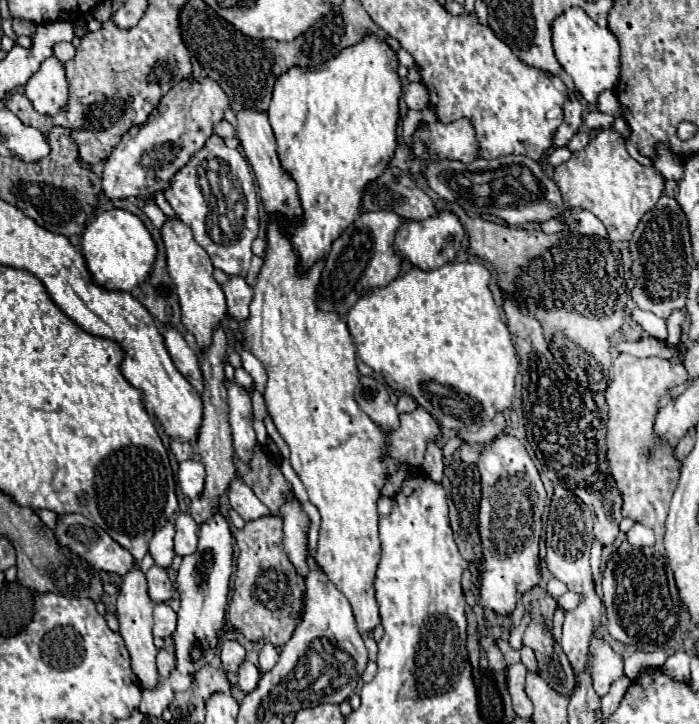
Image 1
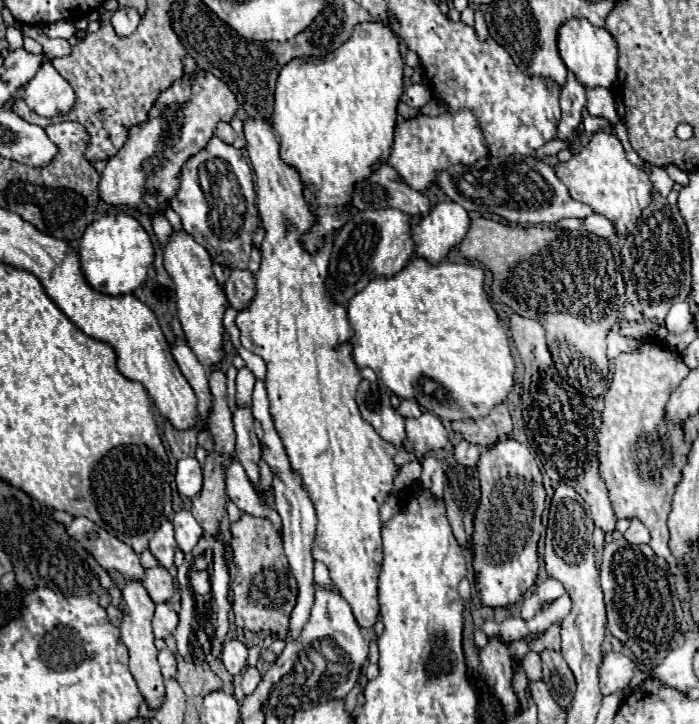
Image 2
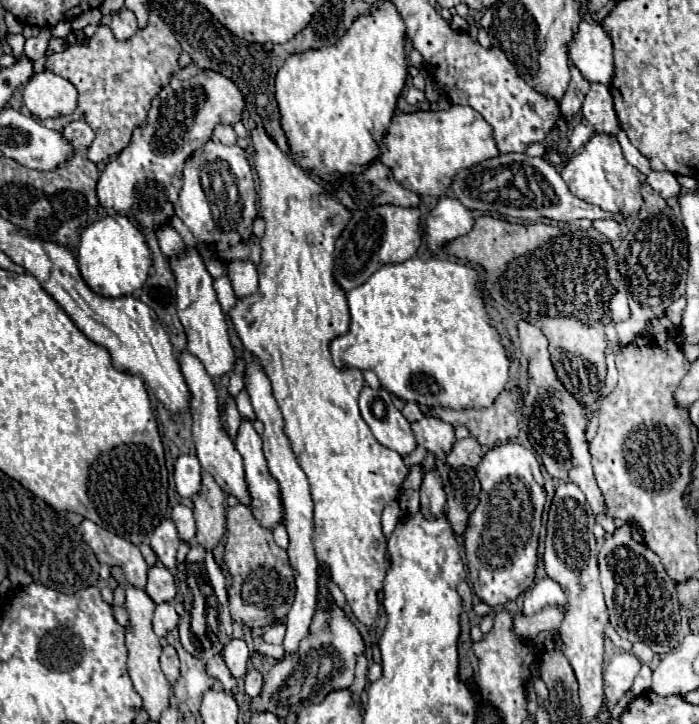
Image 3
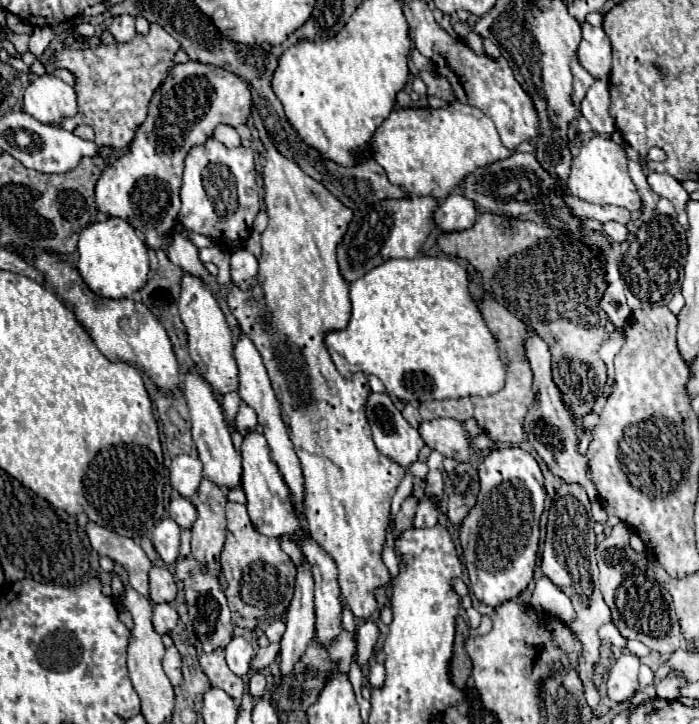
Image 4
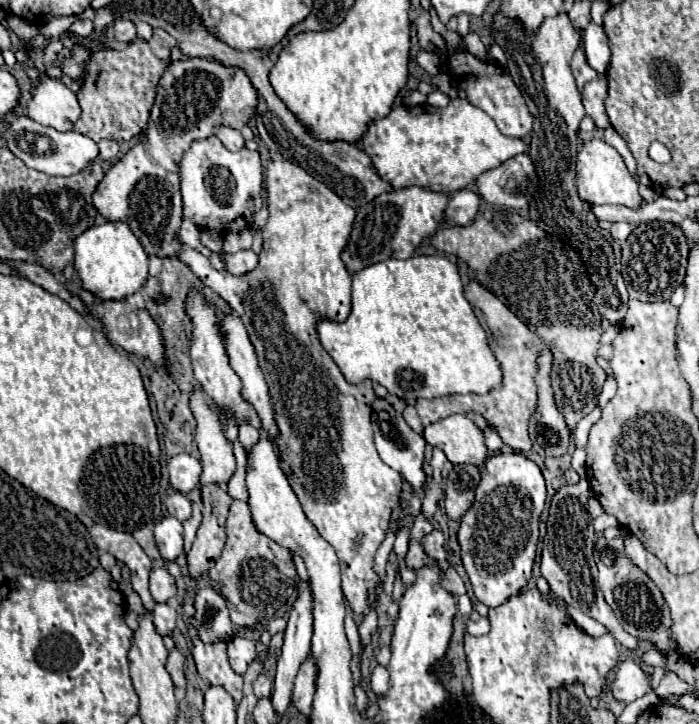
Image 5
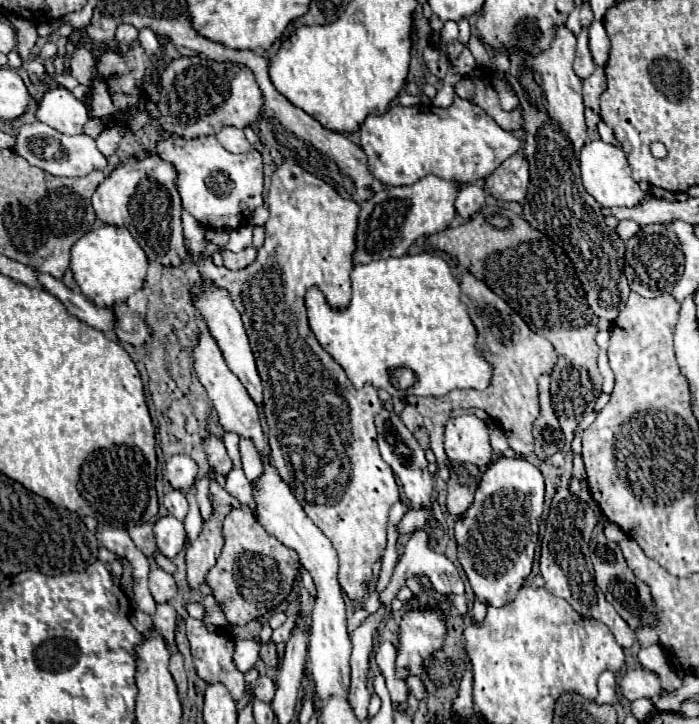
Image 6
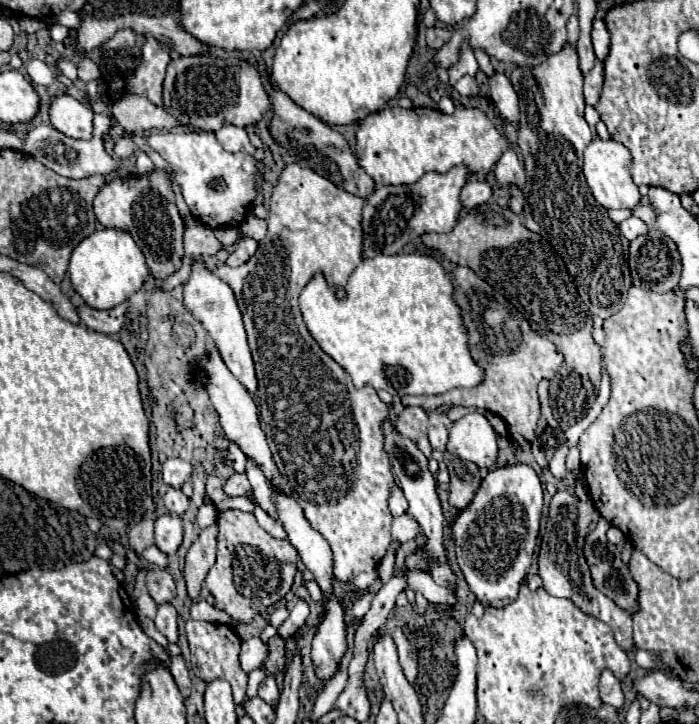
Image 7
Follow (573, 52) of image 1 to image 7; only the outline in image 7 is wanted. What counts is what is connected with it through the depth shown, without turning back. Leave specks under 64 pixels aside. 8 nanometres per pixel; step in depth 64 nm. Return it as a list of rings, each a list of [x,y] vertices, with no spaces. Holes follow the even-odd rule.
[[[594,20],[592,26],[592,44],[598,60],[606,60],[608,48],[610,48],[610,34],[606,30],[606,24],[602,20]]]

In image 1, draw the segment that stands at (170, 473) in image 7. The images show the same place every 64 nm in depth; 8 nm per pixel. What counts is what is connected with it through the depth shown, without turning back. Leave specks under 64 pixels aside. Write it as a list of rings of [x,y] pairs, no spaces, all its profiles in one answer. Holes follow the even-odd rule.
[[[184,460],[180,462],[180,470],[178,470],[178,484],[184,492],[184,496],[188,498],[196,498],[202,494],[204,488],[204,464],[196,462],[196,460]]]

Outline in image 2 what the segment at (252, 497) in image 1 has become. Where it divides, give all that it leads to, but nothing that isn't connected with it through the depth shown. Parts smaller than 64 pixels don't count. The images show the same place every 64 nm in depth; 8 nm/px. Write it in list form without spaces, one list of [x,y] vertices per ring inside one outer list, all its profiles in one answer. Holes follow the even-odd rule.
[[[232,458],[232,462],[228,462],[228,466],[224,466],[224,472],[226,472],[226,494],[228,494],[228,498],[234,500],[242,512],[272,520],[272,524],[282,532],[280,516],[276,514],[276,510],[266,506],[262,502],[262,498],[256,494],[256,490],[250,484],[240,460]]]

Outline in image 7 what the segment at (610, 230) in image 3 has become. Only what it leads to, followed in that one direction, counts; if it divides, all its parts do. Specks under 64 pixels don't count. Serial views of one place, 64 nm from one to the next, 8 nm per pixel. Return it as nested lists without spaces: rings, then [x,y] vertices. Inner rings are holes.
[[[630,216],[628,220],[624,220],[624,222],[620,224],[620,228],[622,228],[622,234],[624,234],[628,240],[634,240],[634,238],[638,238],[638,236],[648,234],[648,226],[646,226],[640,218],[636,218],[636,216]]]

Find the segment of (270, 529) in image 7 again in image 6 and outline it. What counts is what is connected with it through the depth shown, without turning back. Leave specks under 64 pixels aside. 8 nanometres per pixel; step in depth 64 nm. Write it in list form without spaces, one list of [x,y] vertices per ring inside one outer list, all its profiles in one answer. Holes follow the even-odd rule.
[[[232,468],[230,474],[226,476],[226,492],[232,494],[234,498],[238,498],[242,504],[246,504],[254,514],[256,514],[256,500],[254,500],[254,492],[250,482],[246,480],[242,468]]]

